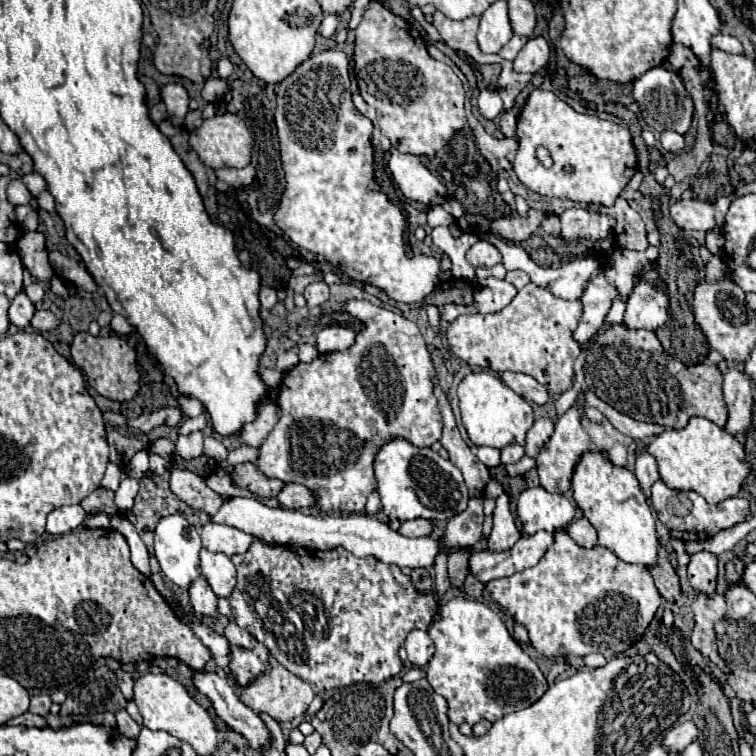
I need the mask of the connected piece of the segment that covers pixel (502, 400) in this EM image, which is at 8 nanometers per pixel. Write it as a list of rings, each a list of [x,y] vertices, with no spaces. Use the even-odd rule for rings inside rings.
[[[486,370],[468,374],[458,386],[458,398],[460,398],[462,422],[474,446],[490,446],[502,450],[512,442],[524,444],[526,432],[534,424],[532,406],[514,390],[510,390],[494,372]]]

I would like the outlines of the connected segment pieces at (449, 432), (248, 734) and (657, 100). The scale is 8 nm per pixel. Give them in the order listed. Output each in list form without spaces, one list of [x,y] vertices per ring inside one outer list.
[[[434,378],[434,394],[438,398],[438,408],[442,412],[442,420],[444,420],[444,430],[442,430],[442,446],[448,450],[450,454],[450,462],[462,472],[464,482],[468,486],[470,498],[474,496],[482,496],[484,494],[484,486],[490,482],[490,470],[472,454],[470,446],[462,440],[460,432],[456,430],[456,420],[450,408],[450,402],[446,398],[446,394],[442,392],[438,380]]]
[[[194,672],[194,686],[212,700],[216,714],[238,734],[242,734],[252,748],[258,752],[266,742],[270,742],[270,732],[260,720],[260,716],[242,704],[236,696],[236,686],[228,678],[222,678],[216,672]]]
[[[662,66],[648,70],[646,74],[642,74],[640,78],[634,80],[634,98],[640,104],[642,118],[656,132],[664,132],[664,130],[674,130],[678,134],[688,132],[690,122],[692,122],[692,114],[694,114],[694,104],[692,104],[692,96],[684,88],[678,74],[674,74]]]

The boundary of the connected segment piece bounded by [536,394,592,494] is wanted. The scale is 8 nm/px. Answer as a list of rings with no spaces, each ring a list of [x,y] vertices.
[[[582,394],[576,402],[576,406],[572,406],[564,416],[558,418],[556,422],[556,428],[554,428],[554,434],[550,436],[548,444],[542,446],[538,458],[536,458],[536,470],[538,470],[538,476],[540,476],[540,486],[552,494],[564,494],[570,490],[570,482],[572,482],[572,474],[574,474],[574,468],[580,460],[580,456],[588,450],[592,450],[592,442],[590,442],[590,436],[584,432],[582,424],[580,424],[580,418],[582,418],[582,408],[584,408],[584,402],[582,402]]]

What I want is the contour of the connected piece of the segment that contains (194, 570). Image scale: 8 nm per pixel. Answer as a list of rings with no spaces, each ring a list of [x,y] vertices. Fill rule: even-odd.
[[[172,514],[158,522],[154,532],[154,556],[162,568],[162,574],[174,582],[180,588],[190,588],[192,582],[200,576],[198,570],[198,552],[200,552],[200,534],[196,528],[192,528],[184,516]]]

